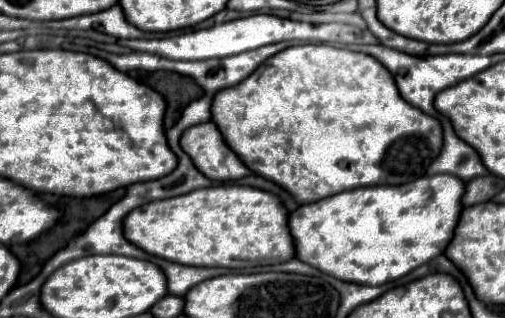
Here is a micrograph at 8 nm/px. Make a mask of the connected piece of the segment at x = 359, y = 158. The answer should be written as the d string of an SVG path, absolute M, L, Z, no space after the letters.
M297 45L277 53L243 83L221 89L211 113L241 161L255 175L287 189L301 205L355 187L401 185L423 177L443 147L441 123L399 97L385 65L371 55L331 45Z

